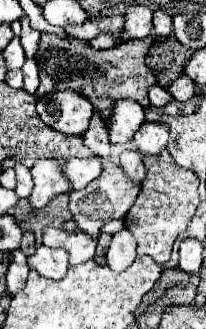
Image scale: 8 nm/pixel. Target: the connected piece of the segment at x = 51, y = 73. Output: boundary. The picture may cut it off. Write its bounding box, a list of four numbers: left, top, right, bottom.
[35,33,155,121]

